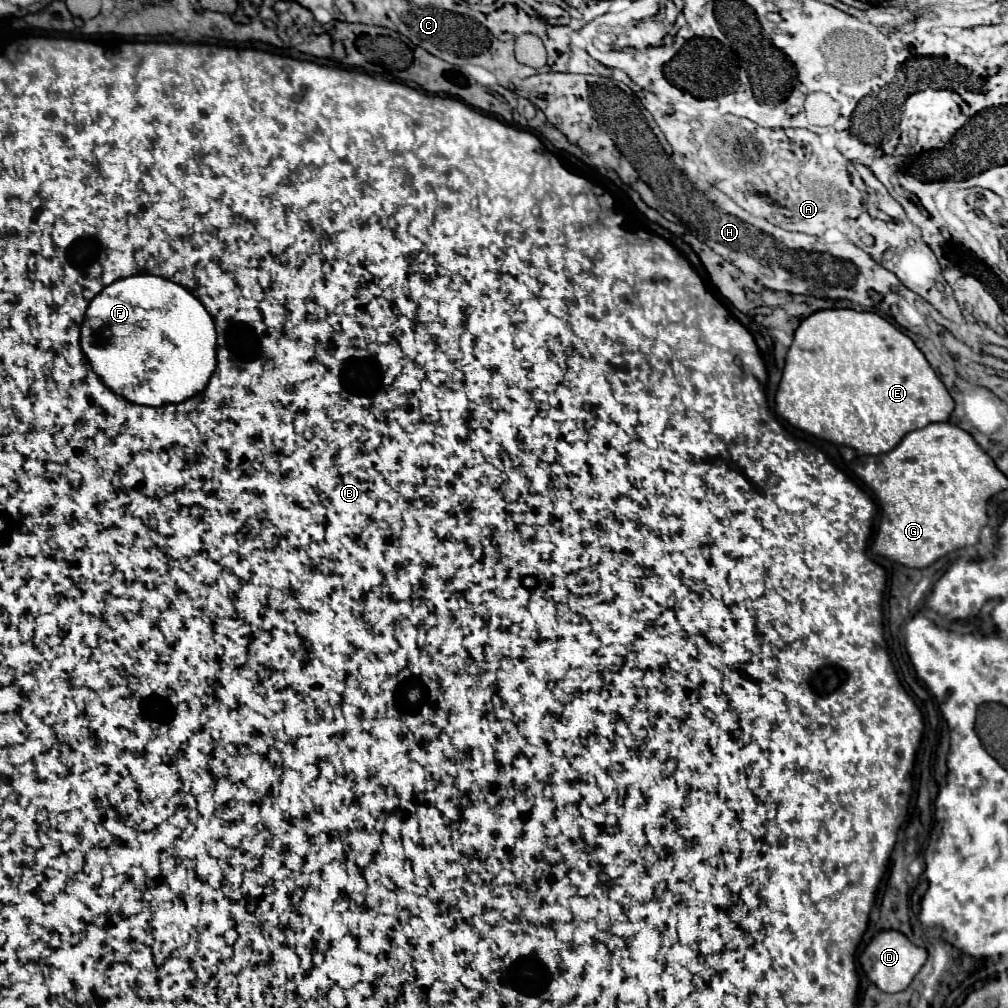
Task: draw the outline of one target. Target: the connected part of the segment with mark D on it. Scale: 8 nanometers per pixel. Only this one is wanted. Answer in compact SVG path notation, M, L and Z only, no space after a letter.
M882 930L864 948L864 952L860 956L860 962L862 962L862 968L864 968L866 976L880 990L894 994L894 992L904 990L912 982L912 978L916 976L916 972L924 966L926 956L928 956L926 954L926 948L912 944L902 932L898 932L898 930Z

